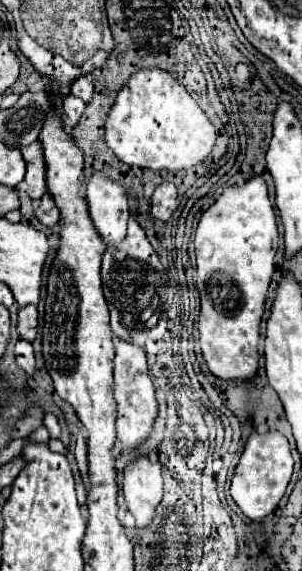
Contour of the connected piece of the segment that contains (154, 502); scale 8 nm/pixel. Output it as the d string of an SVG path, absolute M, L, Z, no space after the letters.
M140 457L134 463L130 463L124 469L122 489L126 507L136 519L136 527L138 529L150 527L162 501L160 463L150 461L148 457Z

